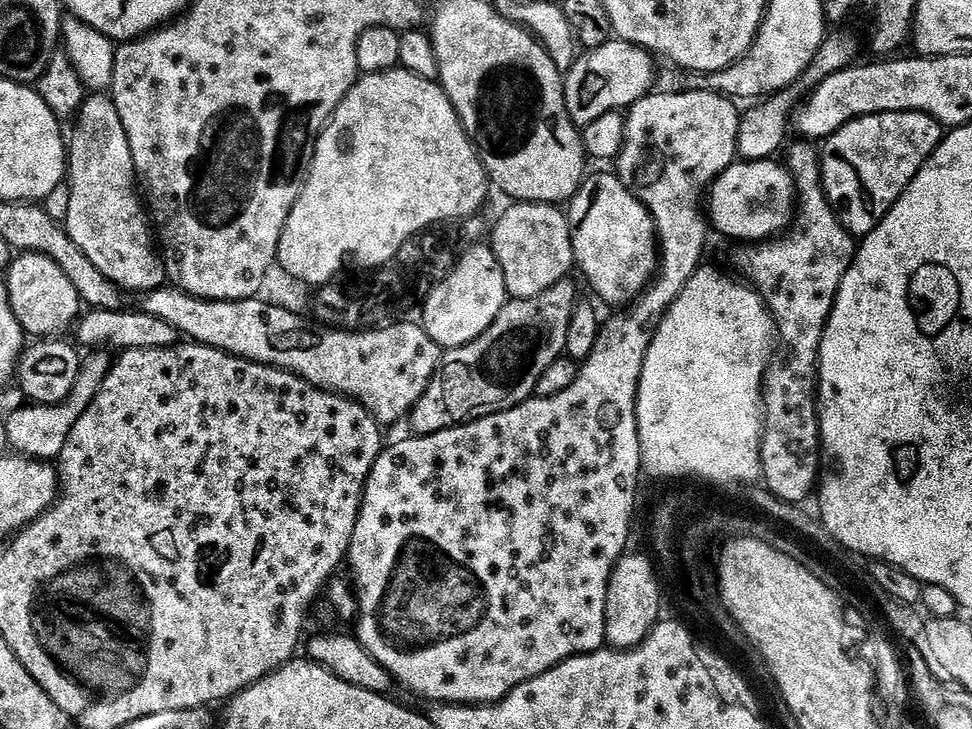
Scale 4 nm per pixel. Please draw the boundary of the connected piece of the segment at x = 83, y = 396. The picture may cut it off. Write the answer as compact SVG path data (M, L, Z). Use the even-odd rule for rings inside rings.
M92 350L81 359L80 372L76 381L72 383L67 396L58 404L32 404L28 408L16 408L6 416L6 434L13 453L25 458L31 458L37 462L55 461L66 446L66 438L70 438L70 430L82 418L85 408L98 398L102 390L102 384L106 382L108 372L111 370L114 360L104 350Z

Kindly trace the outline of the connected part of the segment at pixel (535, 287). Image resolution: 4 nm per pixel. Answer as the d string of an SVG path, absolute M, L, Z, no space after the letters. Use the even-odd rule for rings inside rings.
M512 202L507 206L509 208L501 214L500 221L491 229L490 247L500 263L509 297L513 300L534 298L565 279L568 271L573 271L576 259L572 249L572 228L568 225L567 215L557 205Z

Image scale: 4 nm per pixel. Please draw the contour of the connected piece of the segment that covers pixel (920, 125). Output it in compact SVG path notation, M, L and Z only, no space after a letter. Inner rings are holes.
M883 112L851 120L822 144L820 175L836 217L853 237L869 236L886 218L942 139L942 126L921 112Z

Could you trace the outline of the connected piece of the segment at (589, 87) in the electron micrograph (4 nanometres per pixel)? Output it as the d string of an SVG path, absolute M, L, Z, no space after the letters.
M613 38L606 46L585 51L583 55L584 60L578 61L569 72L567 69L564 76L566 110L577 128L583 130L594 118L602 118L602 114L627 110L653 91L657 61L646 49Z

